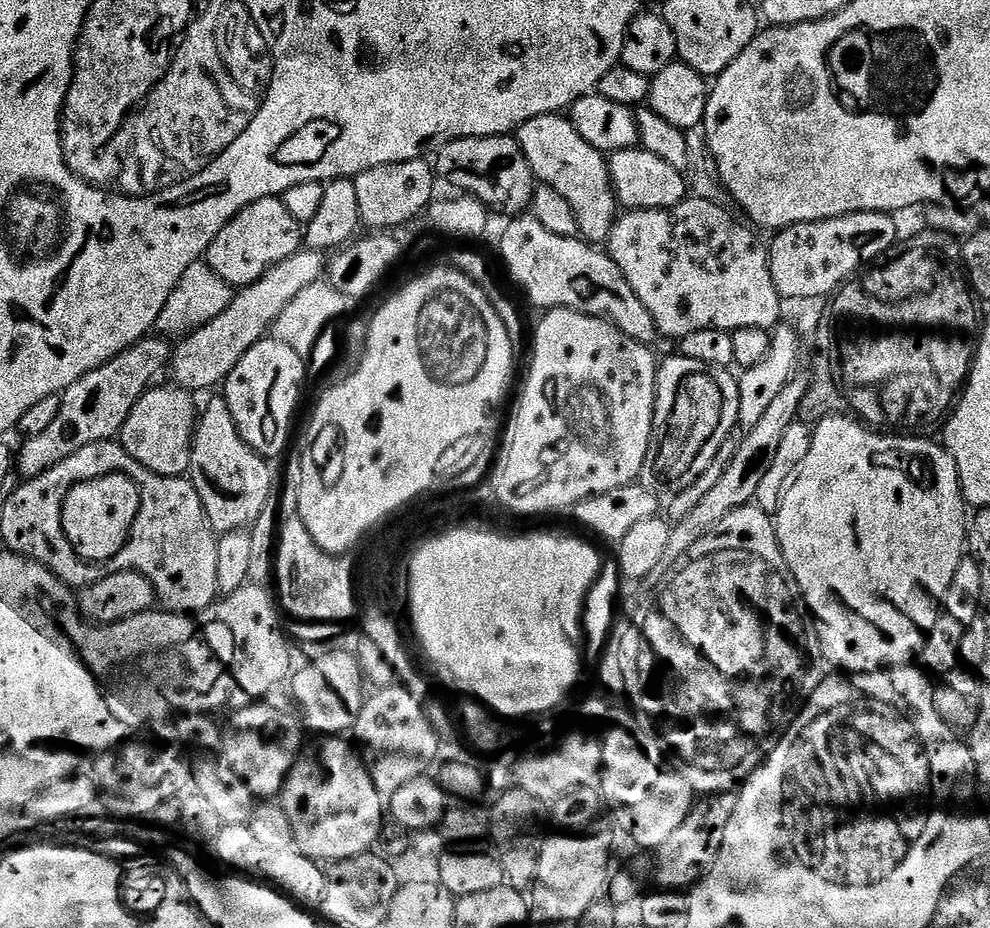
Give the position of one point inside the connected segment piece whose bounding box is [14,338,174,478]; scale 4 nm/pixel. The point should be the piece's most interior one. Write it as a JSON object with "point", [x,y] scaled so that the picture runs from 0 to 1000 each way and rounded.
{"point":[96,440]}

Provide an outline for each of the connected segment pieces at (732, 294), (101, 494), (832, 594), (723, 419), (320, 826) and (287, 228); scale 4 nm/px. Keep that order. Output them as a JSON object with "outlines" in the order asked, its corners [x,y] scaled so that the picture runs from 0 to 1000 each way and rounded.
{"outlines":[[[[693,213],[688,220],[680,224],[631,227],[618,242],[618,250],[612,260],[612,270],[618,277],[619,282],[628,291],[628,295],[632,295],[632,304],[636,304],[636,308],[640,308],[640,317],[644,317],[644,321],[648,321],[648,330],[653,330],[653,334],[657,334],[657,338],[663,348],[663,355],[665,355],[668,362],[686,364],[693,360],[701,360],[701,356],[717,356],[718,353],[733,353],[736,356],[744,353],[775,353],[780,356],[789,348],[788,328],[790,329],[790,320],[786,317],[786,313],[782,308],[782,300],[778,295],[776,267],[773,264],[768,264],[767,256],[763,254],[765,251],[755,240],[752,240],[753,242],[746,241],[734,228],[735,226],[730,220]]],[[[108,512],[106,515],[85,517],[69,529],[67,541],[64,542],[64,573],[76,592],[84,595],[95,592],[95,601],[106,605],[126,587],[131,567],[141,548],[138,544],[140,539],[141,526],[126,512]]],[[[849,452],[838,453],[831,461],[823,461],[818,489],[814,489],[814,498],[810,498],[803,517],[792,530],[788,548],[782,553],[782,564],[788,592],[806,631],[812,638],[816,658],[826,673],[828,698],[832,703],[833,712],[839,719],[841,716],[844,722],[852,722],[857,726],[887,724],[894,720],[920,717],[928,708],[937,686],[936,681],[943,675],[947,663],[946,648],[944,651],[937,638],[952,640],[960,636],[960,627],[964,627],[964,617],[976,601],[976,583],[980,568],[980,552],[974,542],[970,508],[953,477],[941,472],[932,475],[886,473],[885,470],[878,470],[876,466],[869,464],[864,457]]],[[[686,381],[672,384],[666,389],[659,471],[649,506],[649,512],[660,517],[660,523],[668,522],[675,532],[688,530],[717,502],[717,498],[721,498],[729,476],[737,473],[739,460],[742,462],[745,457],[745,409],[739,403],[736,398],[713,394],[713,390],[701,390],[701,386]]],[[[327,795],[315,811],[304,814],[291,832],[287,852],[281,862],[289,873],[289,879],[297,890],[298,913],[306,922],[320,929],[338,929],[358,925],[373,917],[383,906],[384,895],[390,886],[390,862],[382,856],[372,833],[365,811],[347,798],[347,795]]],[[[282,211],[265,213],[248,222],[212,261],[208,282],[220,300],[224,300],[235,311],[241,313],[261,304],[277,287],[289,282],[305,267],[305,242],[289,226]]]]}

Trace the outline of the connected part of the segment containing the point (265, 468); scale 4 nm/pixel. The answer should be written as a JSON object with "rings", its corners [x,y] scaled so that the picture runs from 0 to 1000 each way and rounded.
{"rings":[[[218,425],[218,428],[207,440],[205,436],[200,448],[198,469],[194,472],[192,516],[194,523],[200,528],[200,537],[204,537],[208,558],[218,574],[254,570],[256,568],[254,565],[266,554],[267,546],[270,545],[271,538],[275,534],[275,504],[271,500],[274,499],[268,492],[262,491],[240,466],[236,446],[232,444],[232,438],[226,431],[225,426]]]}

